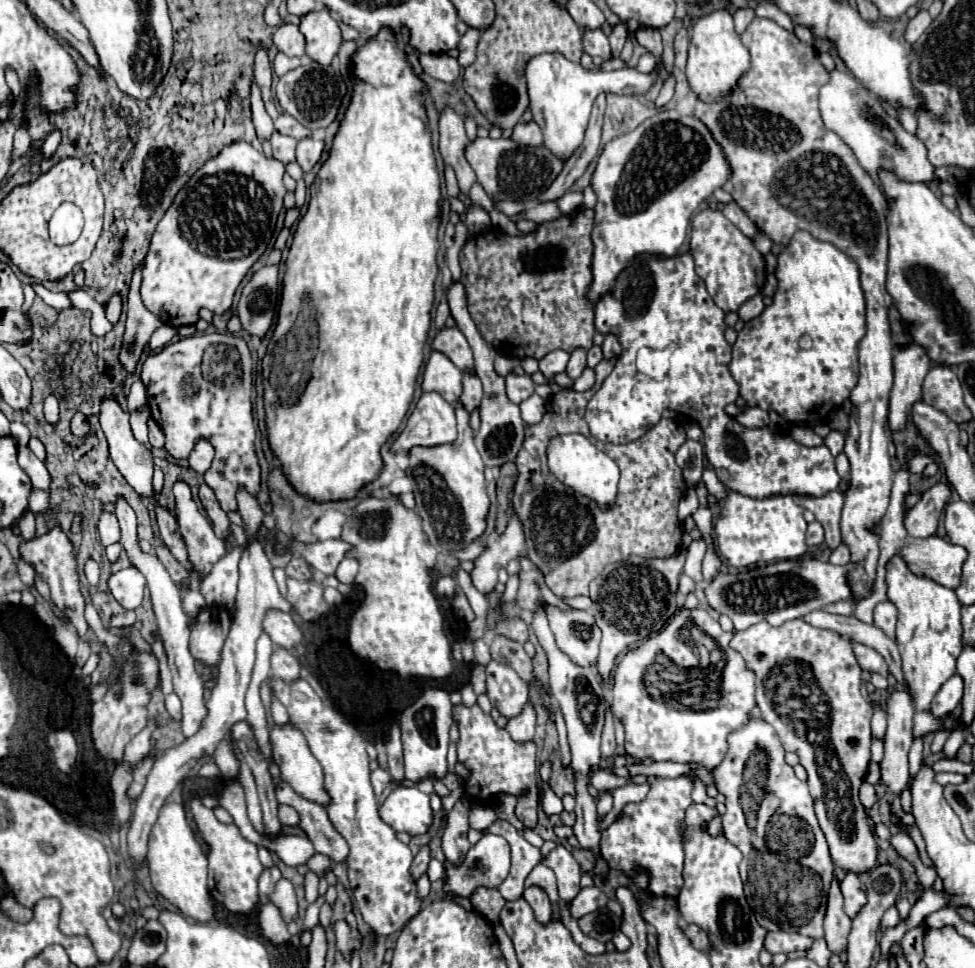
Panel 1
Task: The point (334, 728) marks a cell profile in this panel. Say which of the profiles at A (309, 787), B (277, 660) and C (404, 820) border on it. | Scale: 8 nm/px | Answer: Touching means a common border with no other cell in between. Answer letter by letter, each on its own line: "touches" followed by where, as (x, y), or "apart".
A: touches (315, 758)
B: touches (285, 680)
C: touches (384, 820)

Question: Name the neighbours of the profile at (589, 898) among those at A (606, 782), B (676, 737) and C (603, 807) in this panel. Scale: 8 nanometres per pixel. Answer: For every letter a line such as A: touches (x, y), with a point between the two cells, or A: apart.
A: apart
B: apart
C: apart

